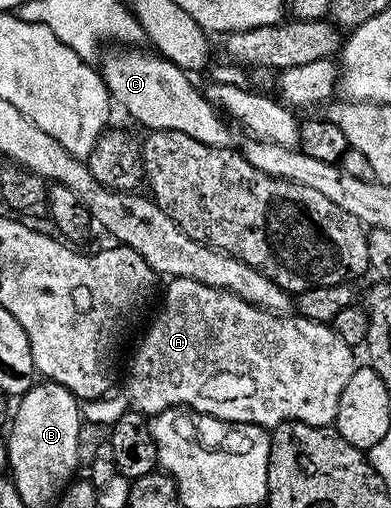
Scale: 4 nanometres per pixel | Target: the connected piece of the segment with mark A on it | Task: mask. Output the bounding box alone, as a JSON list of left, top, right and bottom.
[125,278,357,430]

